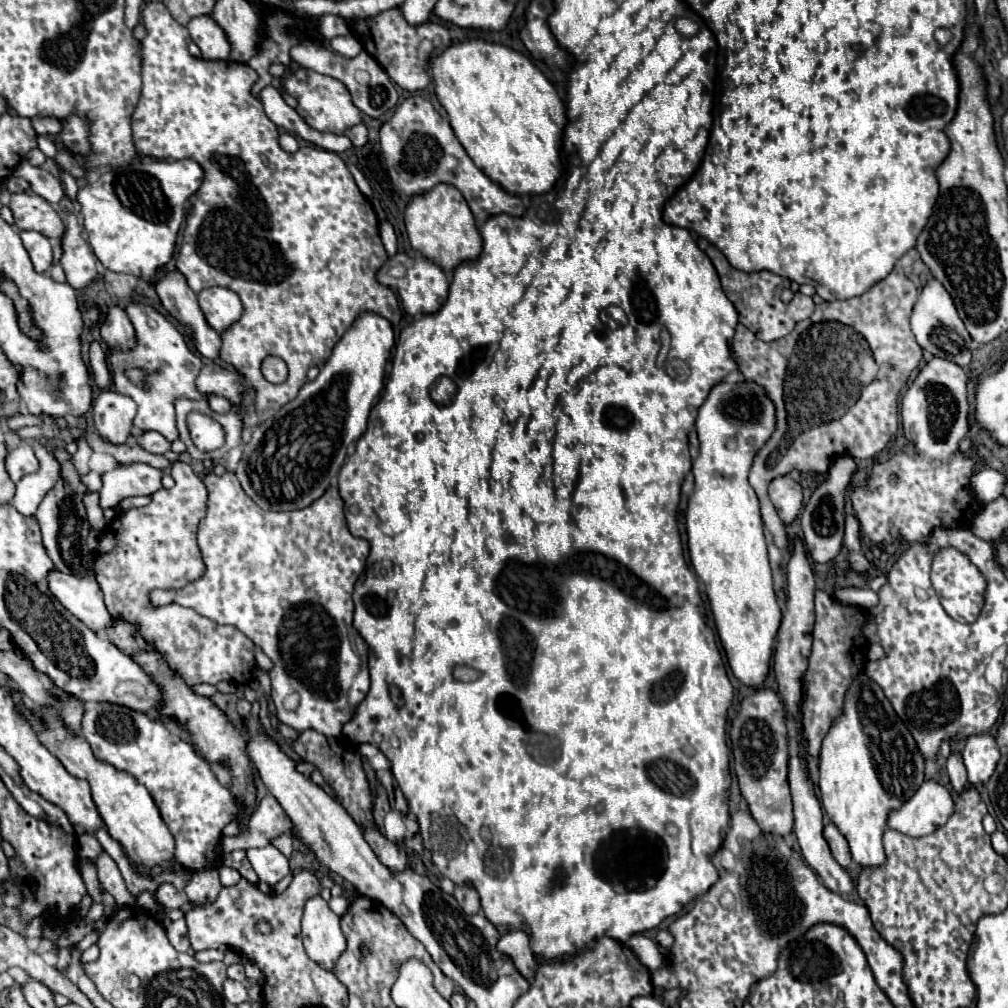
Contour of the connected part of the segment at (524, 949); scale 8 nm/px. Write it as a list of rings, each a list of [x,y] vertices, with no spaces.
[[[516,930],[516,932],[508,932],[498,940],[498,950],[506,956],[510,956],[510,960],[514,962],[514,966],[518,968],[518,972],[532,982],[534,972],[536,972],[536,958],[534,952],[530,950],[530,940],[524,932]]]

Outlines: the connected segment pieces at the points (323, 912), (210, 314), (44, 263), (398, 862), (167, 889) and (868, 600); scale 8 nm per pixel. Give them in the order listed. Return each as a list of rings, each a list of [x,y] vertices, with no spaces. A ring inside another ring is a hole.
[[[314,896],[306,902],[302,936],[306,954],[322,968],[334,972],[338,958],[346,950],[346,938],[340,930],[340,918],[328,908],[328,902],[320,896]]]
[[[206,288],[198,294],[200,310],[204,312],[206,322],[218,334],[230,328],[242,316],[242,302],[240,298],[228,288]]]
[[[22,232],[22,242],[36,272],[46,272],[52,266],[52,246],[50,240],[40,232]]]
[[[376,826],[372,828],[366,828],[364,832],[364,838],[370,842],[370,848],[374,850],[374,854],[378,856],[378,860],[390,868],[392,872],[404,872],[406,870],[406,852],[402,846],[386,840]]]
[[[160,884],[156,890],[156,900],[164,906],[164,908],[182,908],[186,904],[184,894],[180,894],[172,884]]]
[[[838,588],[834,596],[844,604],[862,606],[862,608],[872,608],[874,604],[878,604],[878,594],[872,592],[870,588]]]

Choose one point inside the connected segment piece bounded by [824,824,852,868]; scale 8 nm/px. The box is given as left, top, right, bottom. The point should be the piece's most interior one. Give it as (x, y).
(837, 842)

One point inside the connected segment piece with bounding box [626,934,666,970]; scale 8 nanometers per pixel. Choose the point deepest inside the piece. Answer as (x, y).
(646, 951)

